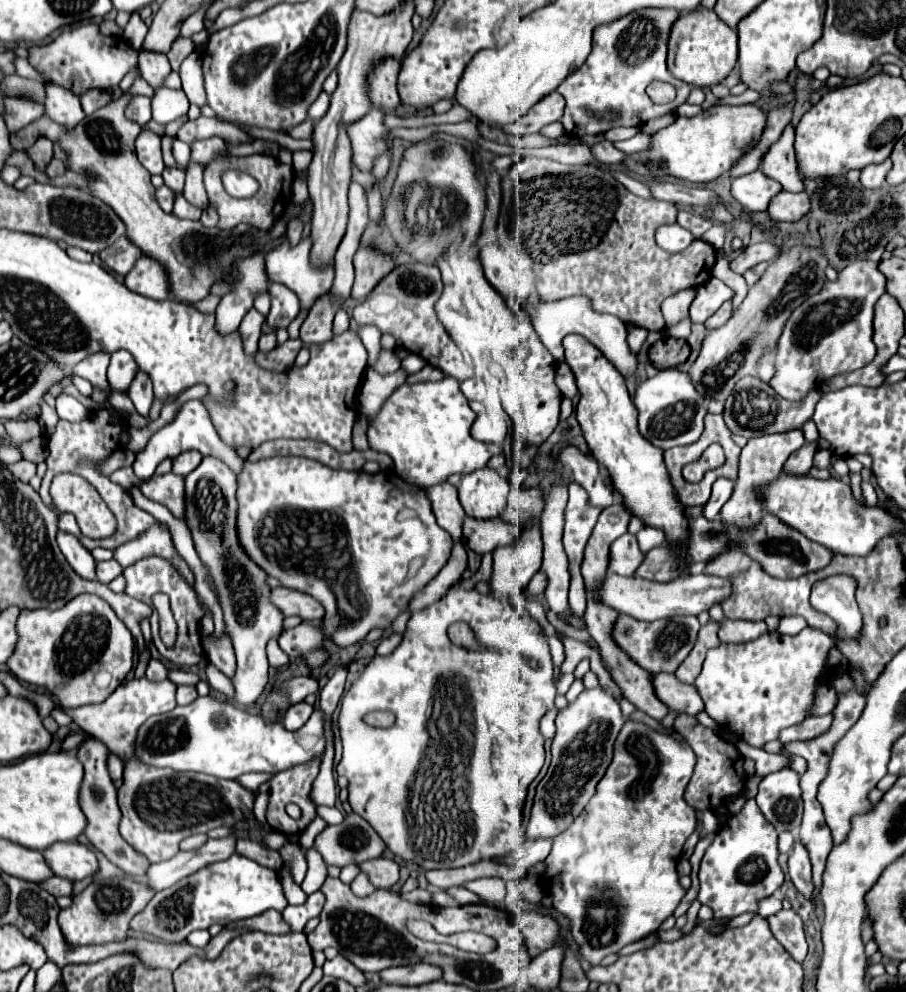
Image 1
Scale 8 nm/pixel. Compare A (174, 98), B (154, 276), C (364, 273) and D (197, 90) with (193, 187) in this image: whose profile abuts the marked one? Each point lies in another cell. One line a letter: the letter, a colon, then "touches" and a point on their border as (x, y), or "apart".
A: apart
B: apart
C: apart
D: apart

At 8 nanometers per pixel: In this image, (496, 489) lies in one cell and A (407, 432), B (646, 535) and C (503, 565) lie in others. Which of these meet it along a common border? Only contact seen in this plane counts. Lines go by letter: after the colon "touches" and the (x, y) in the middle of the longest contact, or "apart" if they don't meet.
A: touches (473, 470)
B: apart
C: apart

